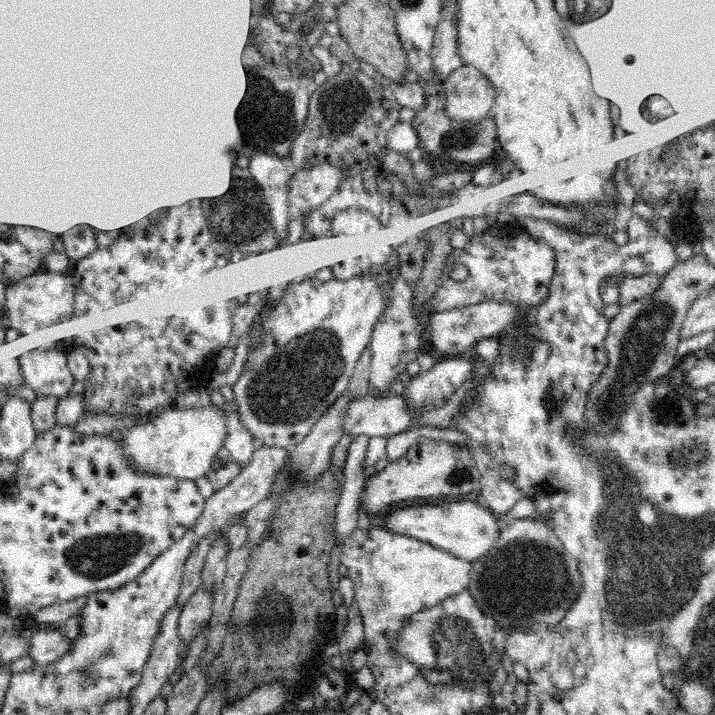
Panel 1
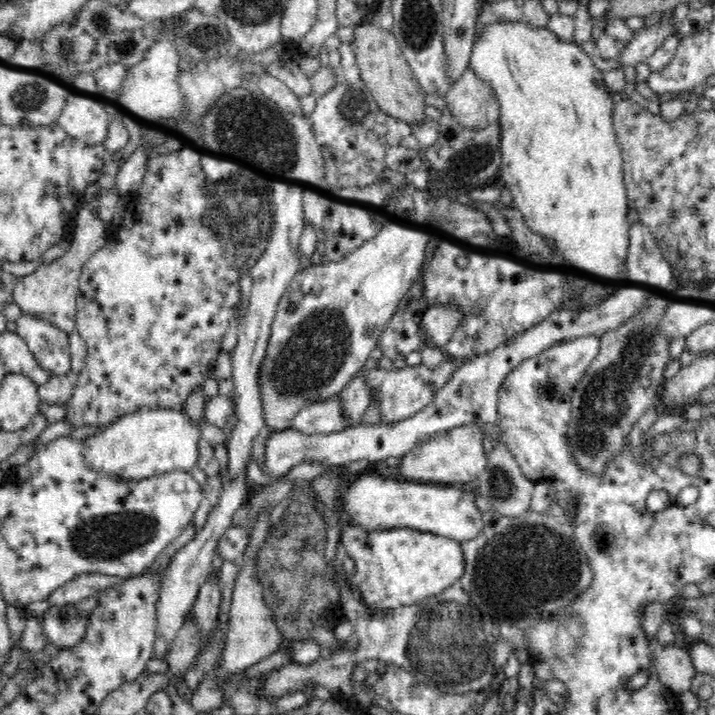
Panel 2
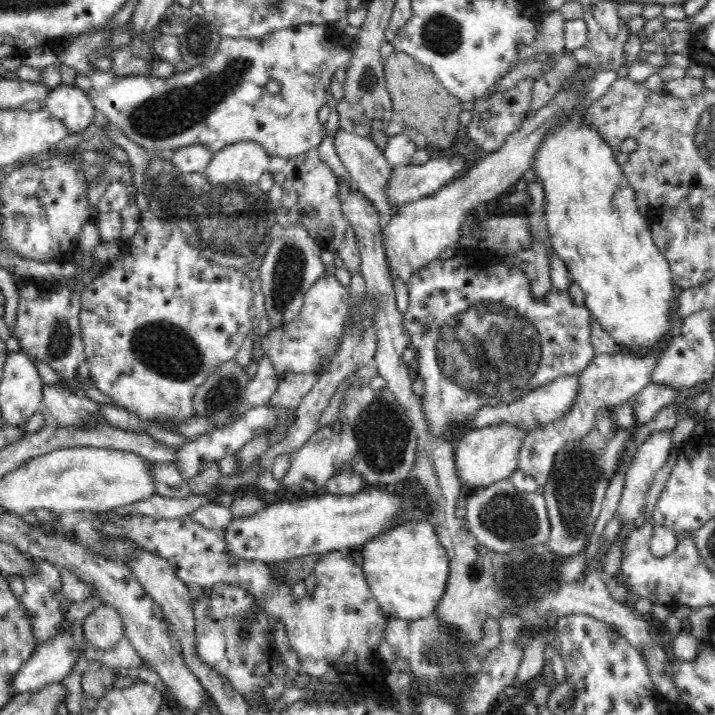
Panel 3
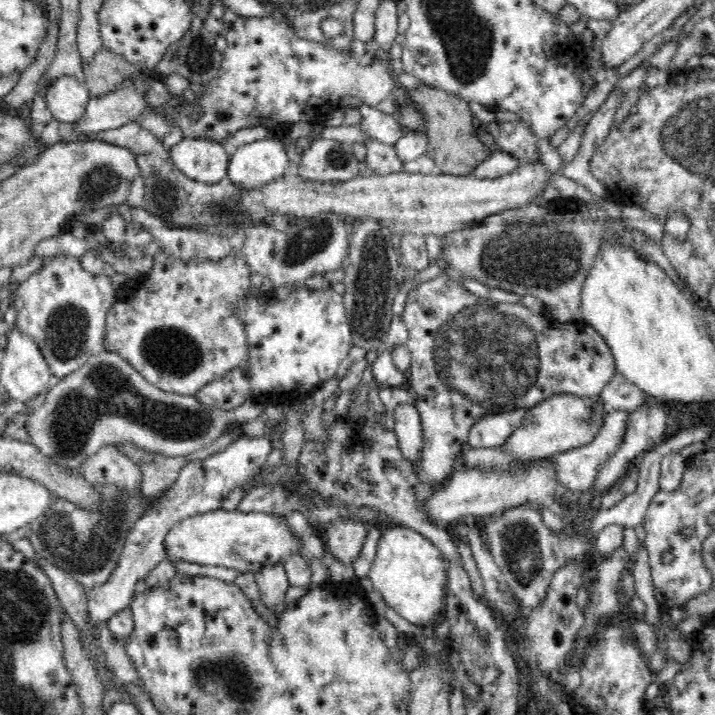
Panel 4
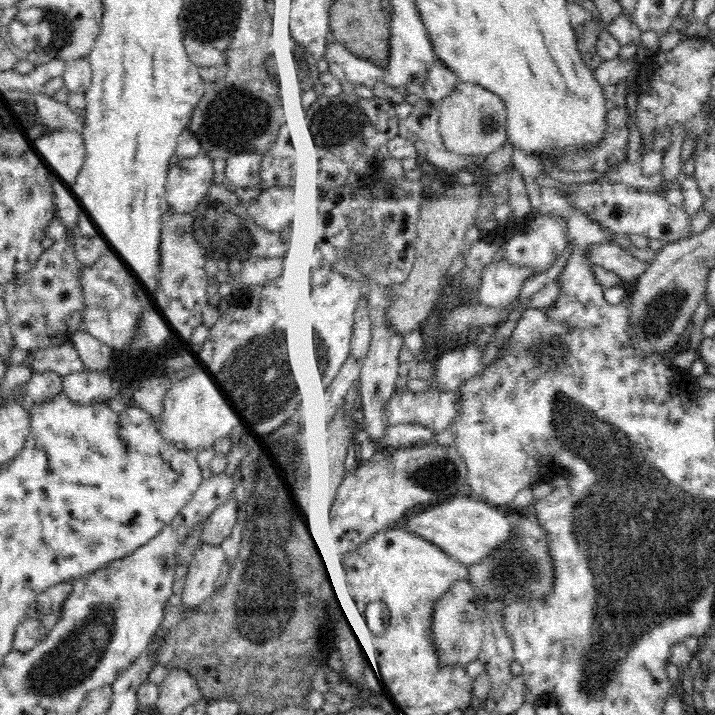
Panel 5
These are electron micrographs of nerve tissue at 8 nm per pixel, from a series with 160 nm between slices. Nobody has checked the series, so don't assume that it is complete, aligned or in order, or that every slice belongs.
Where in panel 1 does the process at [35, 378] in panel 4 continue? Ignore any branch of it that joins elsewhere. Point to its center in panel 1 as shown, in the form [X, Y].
[15, 433]

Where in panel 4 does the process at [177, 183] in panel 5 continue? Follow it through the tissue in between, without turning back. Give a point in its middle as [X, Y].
[258, 164]

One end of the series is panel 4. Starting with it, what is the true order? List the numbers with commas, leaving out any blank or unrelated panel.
4, 3, 2, 1, 5

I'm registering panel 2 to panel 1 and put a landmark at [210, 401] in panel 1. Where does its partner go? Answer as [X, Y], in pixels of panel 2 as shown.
[209, 382]

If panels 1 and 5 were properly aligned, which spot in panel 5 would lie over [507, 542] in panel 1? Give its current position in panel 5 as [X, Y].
[499, 538]

